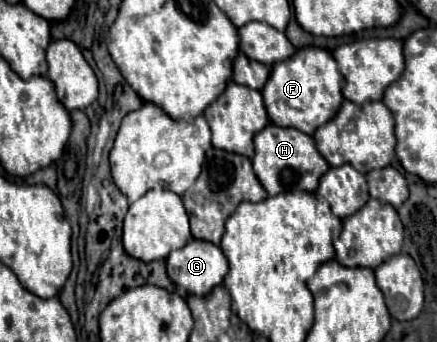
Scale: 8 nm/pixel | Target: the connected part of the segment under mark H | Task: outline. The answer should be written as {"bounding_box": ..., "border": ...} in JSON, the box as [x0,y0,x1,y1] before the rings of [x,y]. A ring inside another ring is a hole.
{"bounding_box":[253,123,329,195],"border":[[[269,123],[263,131],[255,135],[255,157],[253,157],[253,171],[269,195],[279,195],[285,191],[317,191],[319,177],[329,171],[329,163],[321,157],[315,147],[315,141],[297,131],[285,129]]]}

